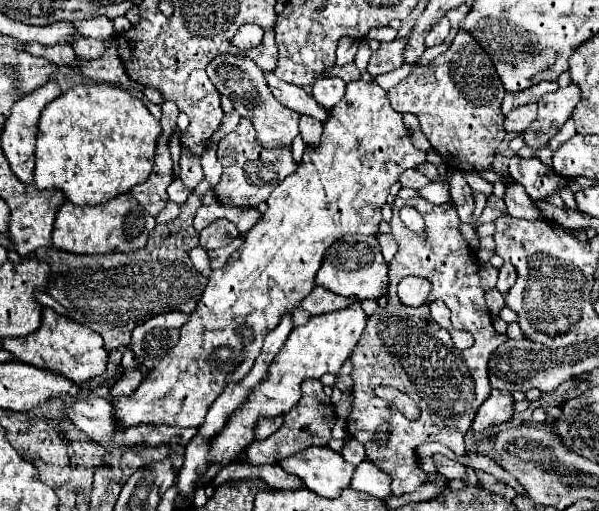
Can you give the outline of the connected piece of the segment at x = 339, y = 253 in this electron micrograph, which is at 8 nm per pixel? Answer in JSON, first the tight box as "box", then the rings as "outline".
{"box":[317,235,389,299],"outline":[[[347,235],[347,241],[337,241],[327,249],[323,265],[317,273],[317,285],[327,287],[329,291],[343,297],[359,297],[363,299],[381,299],[387,295],[389,277],[387,263],[381,255],[379,243],[375,237],[363,235]]]}

